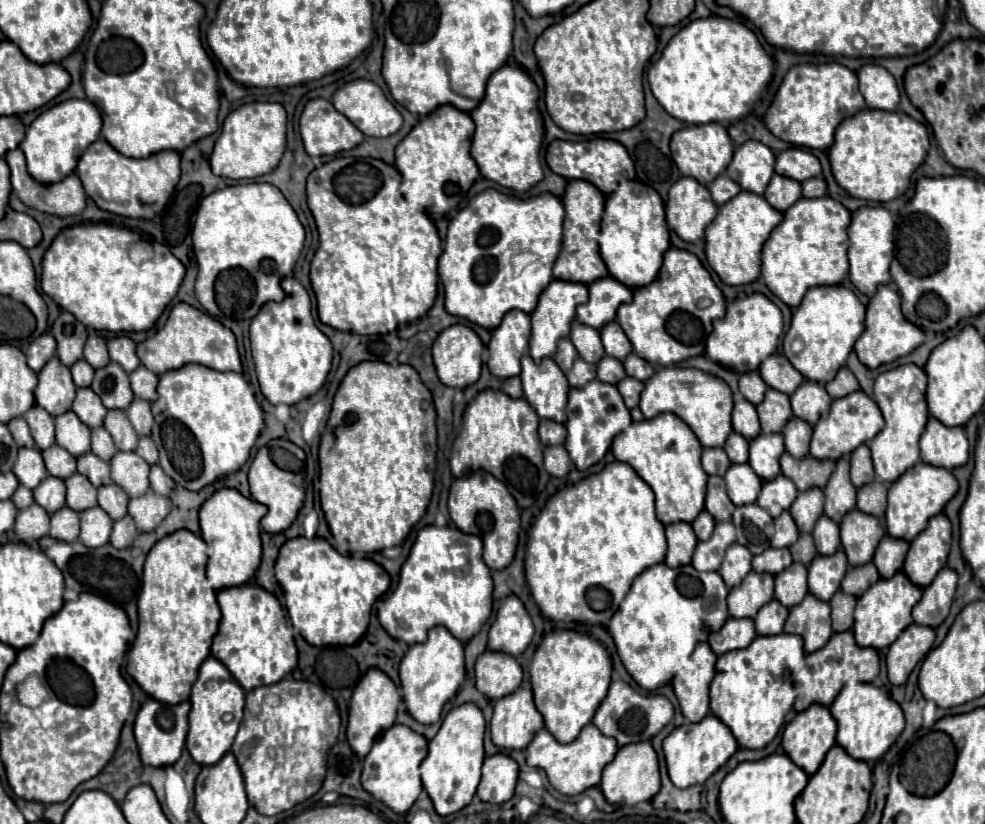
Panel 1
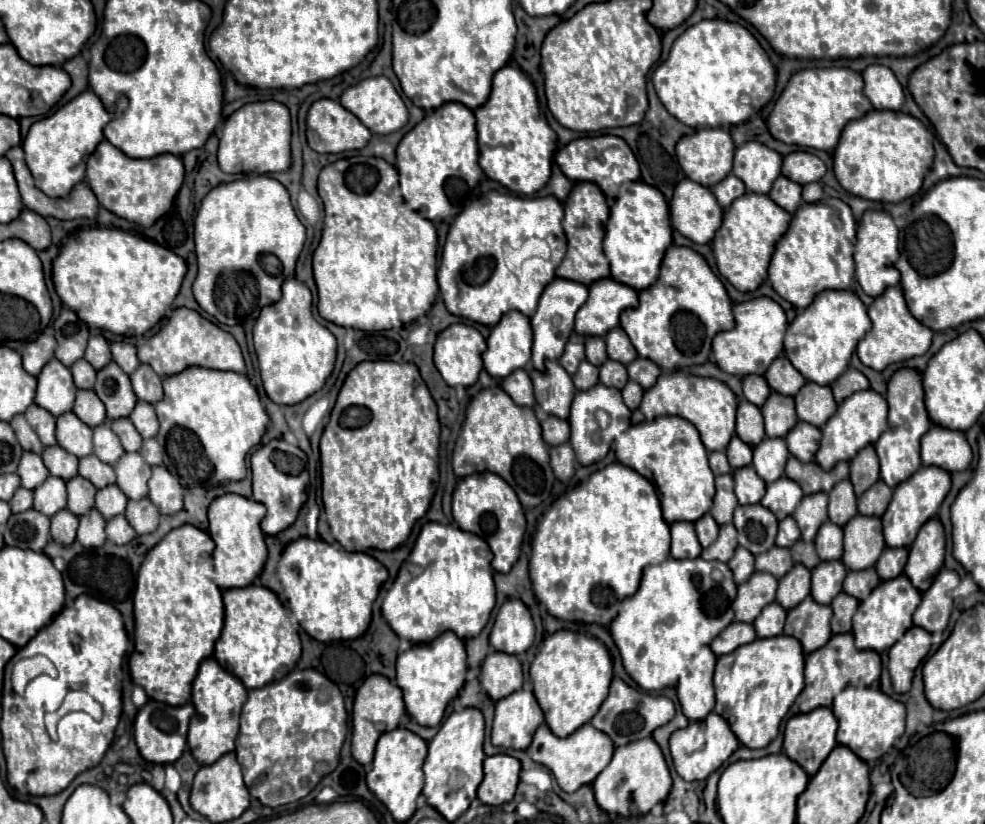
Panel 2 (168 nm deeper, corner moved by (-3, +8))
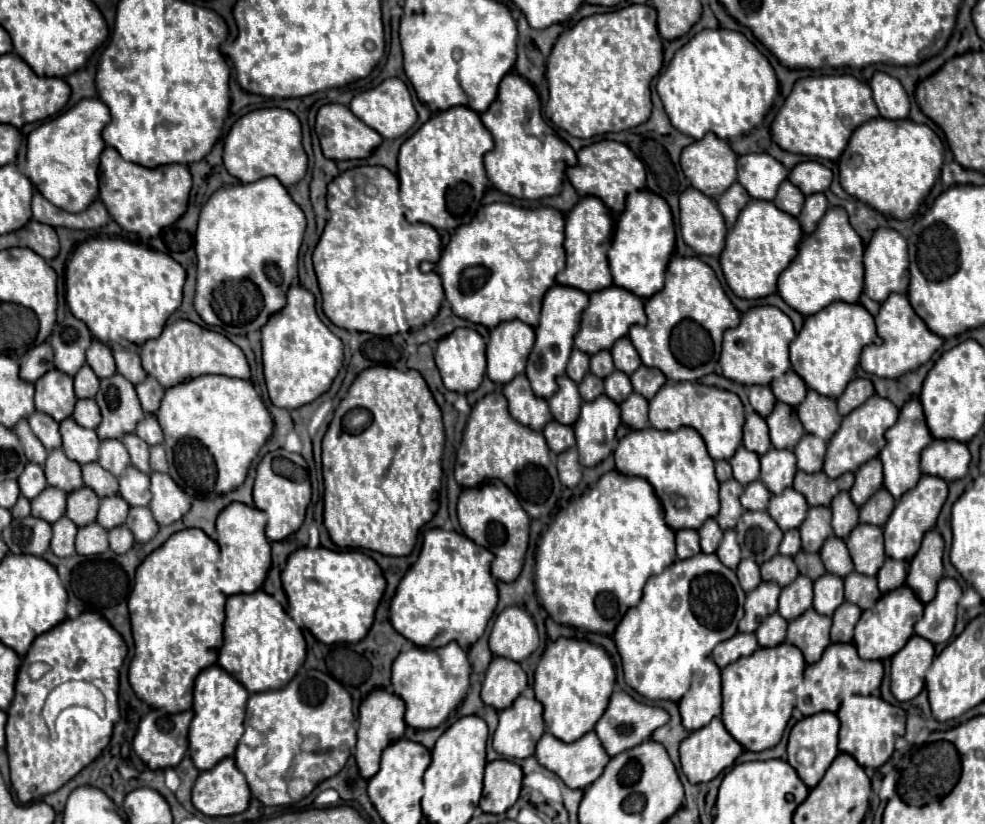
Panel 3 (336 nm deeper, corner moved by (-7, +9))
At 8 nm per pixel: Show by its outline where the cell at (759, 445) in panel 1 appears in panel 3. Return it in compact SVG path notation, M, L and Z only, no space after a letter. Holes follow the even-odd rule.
M769 449L765 455L761 455L761 481L763 481L763 485L773 495L783 493L793 483L793 477L797 473L795 463L797 463L797 459L793 457L793 451Z

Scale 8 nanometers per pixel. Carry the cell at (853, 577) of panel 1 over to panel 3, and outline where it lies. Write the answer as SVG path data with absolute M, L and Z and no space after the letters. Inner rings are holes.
M855 571L845 577L845 601L855 603L861 609L871 609L879 597L881 591L875 577L865 577Z

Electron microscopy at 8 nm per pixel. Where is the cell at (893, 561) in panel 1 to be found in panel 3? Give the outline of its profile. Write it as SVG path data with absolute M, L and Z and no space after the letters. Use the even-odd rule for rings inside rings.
M885 559L885 565L877 573L881 593L889 593L889 591L897 589L897 585L905 585L907 571L909 571L909 561Z

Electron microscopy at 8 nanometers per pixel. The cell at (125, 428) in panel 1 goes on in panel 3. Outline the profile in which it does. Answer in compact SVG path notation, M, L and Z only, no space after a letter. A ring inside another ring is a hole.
M125 435L123 445L127 447L129 455L131 455L131 465L141 469L141 473L149 473L149 445L145 441L141 441L137 435Z

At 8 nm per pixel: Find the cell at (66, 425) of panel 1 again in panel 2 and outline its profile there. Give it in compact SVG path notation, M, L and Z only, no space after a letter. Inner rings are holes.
M65 412L57 418L57 442L67 452L83 458L93 452L93 430L73 412Z

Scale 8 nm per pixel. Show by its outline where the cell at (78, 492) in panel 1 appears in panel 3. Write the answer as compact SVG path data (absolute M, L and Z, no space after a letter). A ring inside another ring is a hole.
M81 487L67 495L65 515L79 527L93 523L97 517L97 509L99 509L99 497L89 487Z

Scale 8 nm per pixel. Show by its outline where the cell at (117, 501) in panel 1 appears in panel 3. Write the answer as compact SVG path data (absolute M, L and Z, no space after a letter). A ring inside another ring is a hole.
M113 495L113 497L105 497L101 499L101 507L97 513L97 523L103 529L113 529L117 525L123 525L129 513L129 505L121 495Z

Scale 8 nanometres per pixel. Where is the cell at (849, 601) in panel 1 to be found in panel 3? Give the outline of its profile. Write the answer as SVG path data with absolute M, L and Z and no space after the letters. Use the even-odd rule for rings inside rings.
M843 603L833 613L833 627L831 627L831 643L851 643L853 629L861 617L861 609L853 603Z

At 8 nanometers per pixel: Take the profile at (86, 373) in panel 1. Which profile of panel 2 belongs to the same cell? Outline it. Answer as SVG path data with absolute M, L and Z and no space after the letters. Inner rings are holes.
M77 360L73 366L71 366L71 374L73 374L73 380L77 384L77 388L93 388L93 382L95 382L95 368L85 360Z

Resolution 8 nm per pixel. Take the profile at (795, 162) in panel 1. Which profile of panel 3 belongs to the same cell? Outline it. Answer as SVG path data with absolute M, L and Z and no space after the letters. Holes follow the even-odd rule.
M817 161L799 163L797 167L791 169L791 175L789 175L789 181L793 181L793 185L797 185L805 195L827 191L831 185L831 179L833 179L831 169L823 167Z

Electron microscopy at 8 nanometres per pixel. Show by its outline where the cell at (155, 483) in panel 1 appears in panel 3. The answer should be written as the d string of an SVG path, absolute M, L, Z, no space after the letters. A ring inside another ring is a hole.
M151 473L151 495L149 509L157 525L171 525L189 511L191 497L167 473Z

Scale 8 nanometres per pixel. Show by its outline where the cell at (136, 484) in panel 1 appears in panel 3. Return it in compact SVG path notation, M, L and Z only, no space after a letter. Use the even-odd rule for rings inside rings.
M129 467L119 477L119 495L129 501L131 507L145 507L151 501L149 491L149 475L137 471L135 467Z

